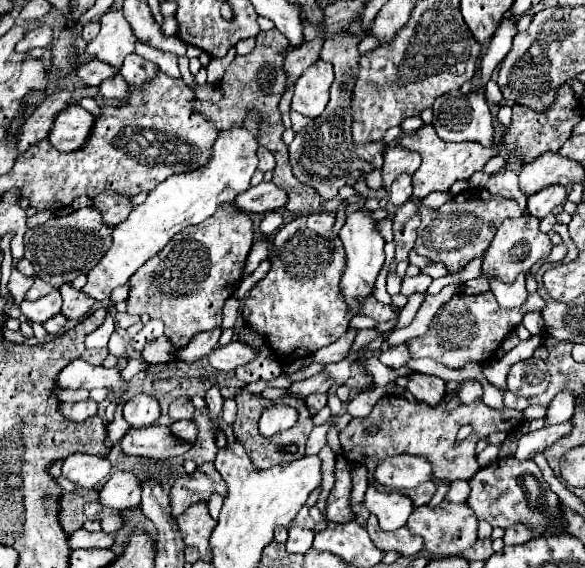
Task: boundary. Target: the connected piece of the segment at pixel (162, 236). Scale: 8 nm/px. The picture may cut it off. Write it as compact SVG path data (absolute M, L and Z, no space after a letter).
M249 113L243 127L233 127L219 133L219 139L213 145L213 161L205 167L173 175L161 185L157 185L145 199L143 205L135 207L131 217L125 219L113 231L113 245L105 257L89 271L89 281L83 287L83 293L101 301L109 299L111 291L119 285L125 285L129 277L155 257L179 231L191 225L203 223L211 217L221 203L233 203L239 193L247 191L251 177L257 169L257 133L259 133L259 113Z

